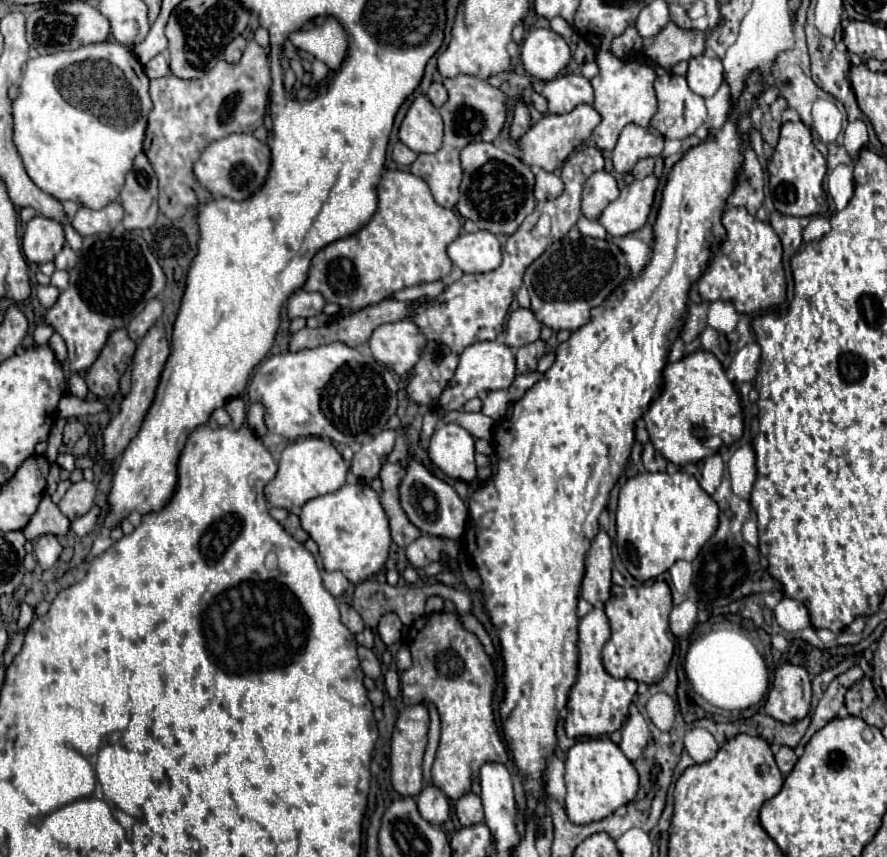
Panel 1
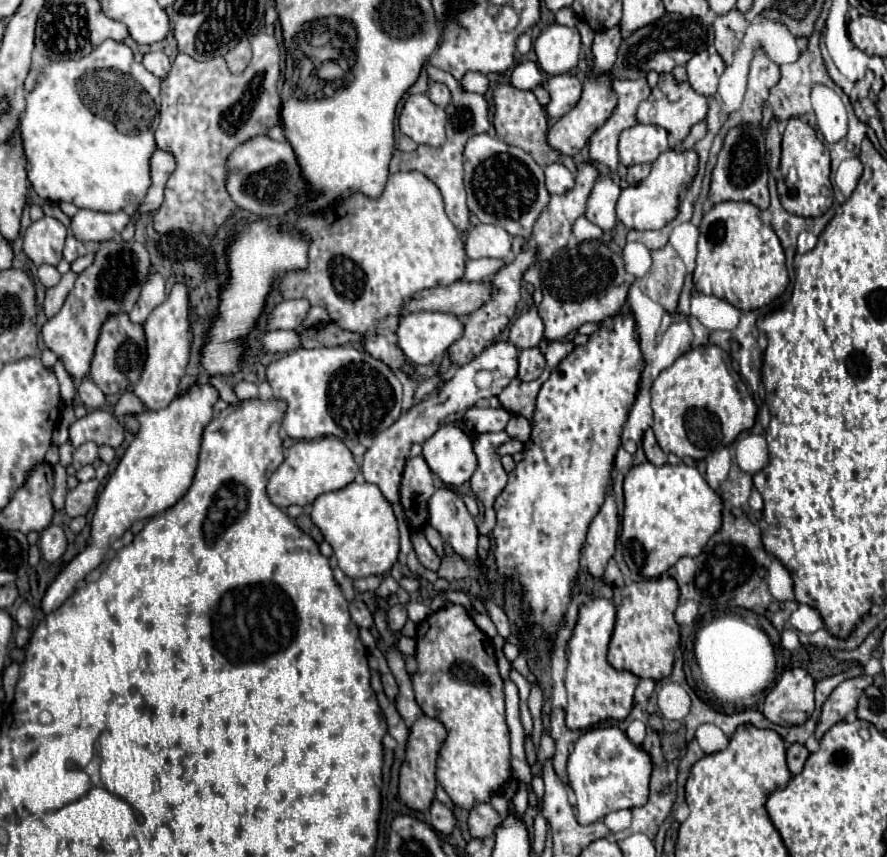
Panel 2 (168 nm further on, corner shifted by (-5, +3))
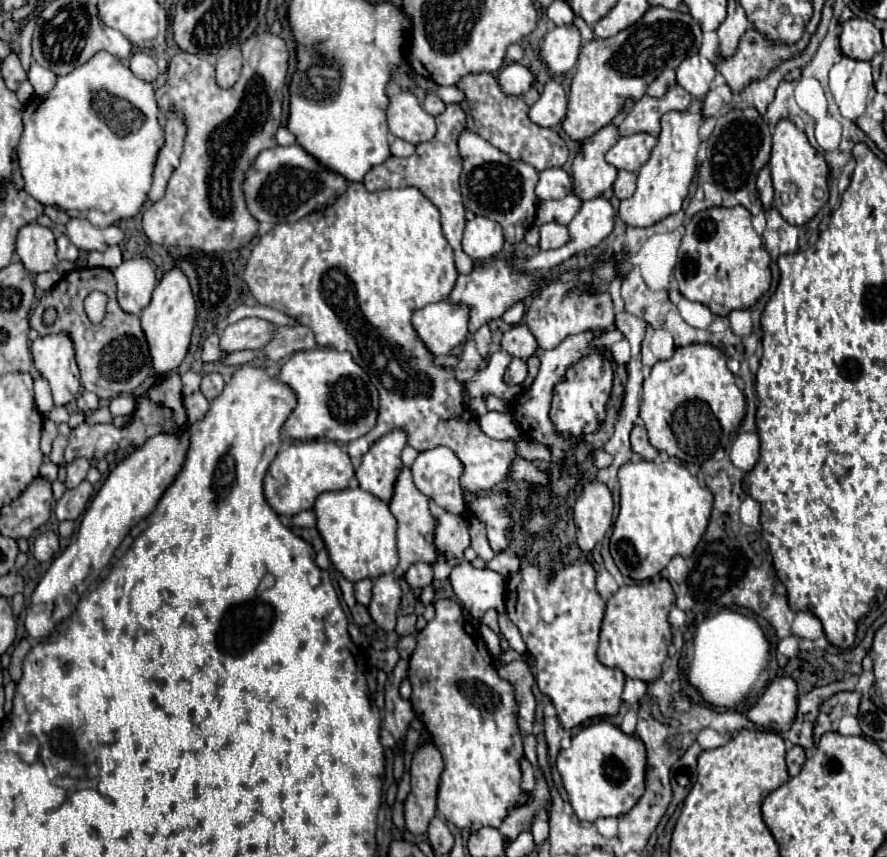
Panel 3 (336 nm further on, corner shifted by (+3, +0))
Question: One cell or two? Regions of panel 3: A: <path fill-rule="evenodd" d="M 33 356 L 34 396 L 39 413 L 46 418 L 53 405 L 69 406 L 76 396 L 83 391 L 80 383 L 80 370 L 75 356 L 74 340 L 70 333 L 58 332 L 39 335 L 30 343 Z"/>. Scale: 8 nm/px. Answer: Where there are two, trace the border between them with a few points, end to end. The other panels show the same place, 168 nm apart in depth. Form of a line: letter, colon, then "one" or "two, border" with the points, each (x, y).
A: two, border (35, 372), (39, 372), (48, 382), (54, 404)

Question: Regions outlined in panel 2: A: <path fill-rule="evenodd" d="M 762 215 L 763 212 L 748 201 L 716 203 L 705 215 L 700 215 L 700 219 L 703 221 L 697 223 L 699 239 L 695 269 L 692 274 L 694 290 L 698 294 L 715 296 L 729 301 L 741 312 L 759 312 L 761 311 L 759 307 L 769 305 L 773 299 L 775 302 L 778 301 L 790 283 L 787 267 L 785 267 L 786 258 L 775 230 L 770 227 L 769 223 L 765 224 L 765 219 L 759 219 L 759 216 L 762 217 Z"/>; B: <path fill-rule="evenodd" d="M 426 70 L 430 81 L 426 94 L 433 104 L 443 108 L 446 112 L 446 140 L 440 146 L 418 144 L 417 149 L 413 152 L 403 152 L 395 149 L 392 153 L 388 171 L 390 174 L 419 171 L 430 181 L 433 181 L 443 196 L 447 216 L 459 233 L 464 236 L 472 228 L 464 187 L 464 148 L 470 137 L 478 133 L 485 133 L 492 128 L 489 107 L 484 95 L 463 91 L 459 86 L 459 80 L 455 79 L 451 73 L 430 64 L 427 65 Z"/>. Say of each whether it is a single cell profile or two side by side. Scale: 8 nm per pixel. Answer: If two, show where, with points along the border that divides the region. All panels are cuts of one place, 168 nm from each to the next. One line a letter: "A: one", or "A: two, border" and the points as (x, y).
A: one
B: two, border (430, 82), (442, 82), (448, 89), (451, 99), (445, 109)

